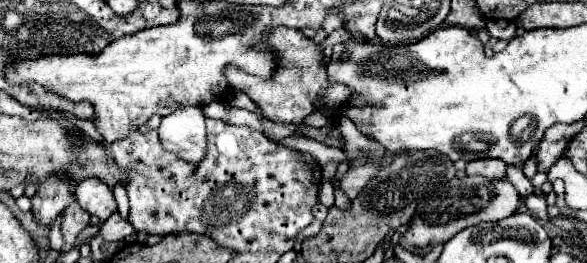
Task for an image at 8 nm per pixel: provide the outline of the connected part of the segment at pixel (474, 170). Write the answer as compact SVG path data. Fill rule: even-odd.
M478 159L466 165L466 175L480 175L490 181L506 177L506 163L502 159Z

